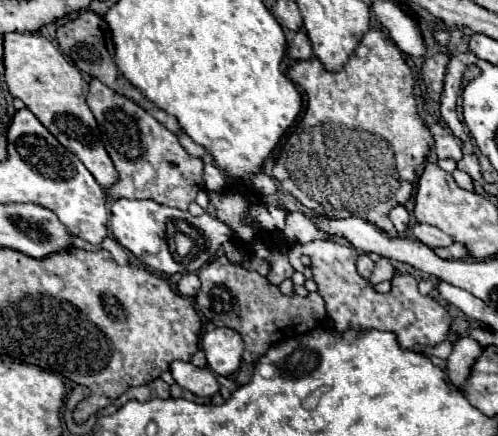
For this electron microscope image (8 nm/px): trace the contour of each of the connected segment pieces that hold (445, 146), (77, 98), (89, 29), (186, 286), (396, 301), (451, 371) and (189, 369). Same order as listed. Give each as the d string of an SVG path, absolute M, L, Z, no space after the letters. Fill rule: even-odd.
M434 124L434 126L430 126L430 132L432 132L434 142L436 142L438 158L452 158L456 162L462 158L460 142L458 142L458 138L448 128L444 128L440 124Z
M10 32L4 36L4 68L10 94L20 98L28 110L58 138L58 142L74 152L90 170L96 182L108 190L116 184L118 172L100 140L100 128L86 104L88 82L80 70L72 66L62 52L44 36L32 32Z
M82 10L74 20L68 20L66 24L58 26L56 40L58 40L60 48L62 48L62 52L64 52L64 54L66 54L66 56L68 56L68 58L70 58L82 72L86 72L88 76L100 80L102 84L106 84L106 86L112 88L114 92L126 96L128 100L134 100L140 108L144 108L146 112L150 112L162 126L166 126L166 128L168 128L170 132L174 132L176 136L182 134L182 128L180 128L180 124L178 124L178 120L176 120L174 116L170 116L170 114L166 114L164 110L160 110L156 104L152 104L148 98L144 98L142 92L140 92L138 88L134 88L124 76L120 76L120 70L118 70L114 58L110 56L110 52L108 52L108 48L106 48L104 32L102 32L102 22L98 22L98 16L96 16L94 12L90 12L90 10Z
M192 272L192 274L184 274L182 280L178 282L178 290L180 290L180 294L190 296L190 298L196 296L198 288L200 288L200 280L198 280L198 274L194 274L194 272Z
M314 240L308 244L298 244L302 254L312 258L312 274L318 284L318 294L326 302L328 316L336 322L336 330L384 330L394 332L402 348L414 350L416 344L438 346L446 340L450 332L448 312L430 296L418 292L418 280L410 274L394 276L392 290L388 294L378 294L372 290L370 282L356 272L356 248L336 240Z
M464 336L460 338L456 344L454 344L454 350L448 358L448 378L450 378L450 384L454 384L456 388L462 388L462 384L466 382L468 374L470 374L470 368L472 364L476 362L476 358L482 354L480 350L480 342L470 338L470 336Z
M176 360L176 362L172 362L170 372L172 372L178 386L190 390L196 396L206 398L206 396L214 396L220 390L216 376L210 368L196 368L190 362Z

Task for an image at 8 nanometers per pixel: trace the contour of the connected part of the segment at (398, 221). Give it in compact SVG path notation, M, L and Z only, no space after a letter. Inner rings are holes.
M396 206L392 212L390 212L390 220L394 224L394 228L398 230L398 234L406 234L408 228L410 228L410 216L406 212L404 206Z

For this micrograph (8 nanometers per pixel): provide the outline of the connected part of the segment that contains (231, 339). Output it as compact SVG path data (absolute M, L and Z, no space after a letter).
M214 328L202 338L202 350L206 352L208 366L220 376L232 376L240 368L244 342L232 328Z

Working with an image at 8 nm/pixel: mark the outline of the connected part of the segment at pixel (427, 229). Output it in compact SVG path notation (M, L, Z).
M416 224L416 226L412 228L412 234L414 234L414 238L418 238L420 242L424 242L424 244L430 246L430 248L450 246L450 244L454 242L448 234L444 234L442 230L438 230L438 228L434 228L434 226L428 226L428 224Z

